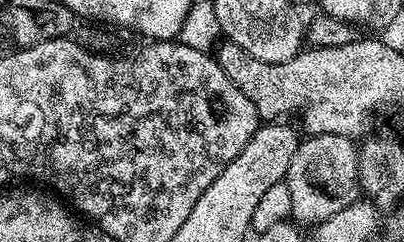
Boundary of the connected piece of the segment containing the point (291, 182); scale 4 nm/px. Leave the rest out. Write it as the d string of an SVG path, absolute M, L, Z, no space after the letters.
M339 134L306 135L297 145L283 183L291 190L292 219L301 226L322 224L359 199L358 145L350 137Z

